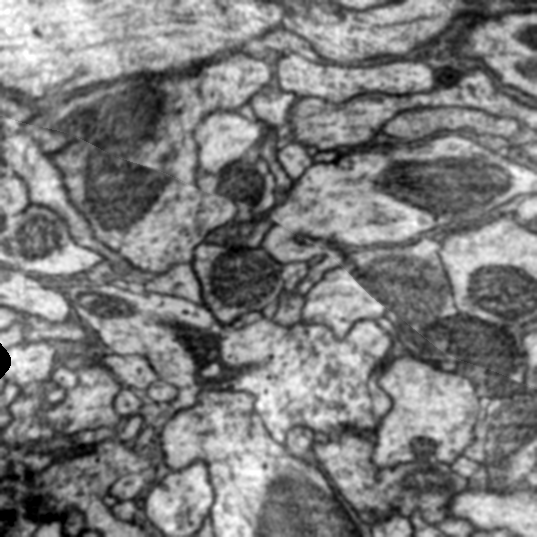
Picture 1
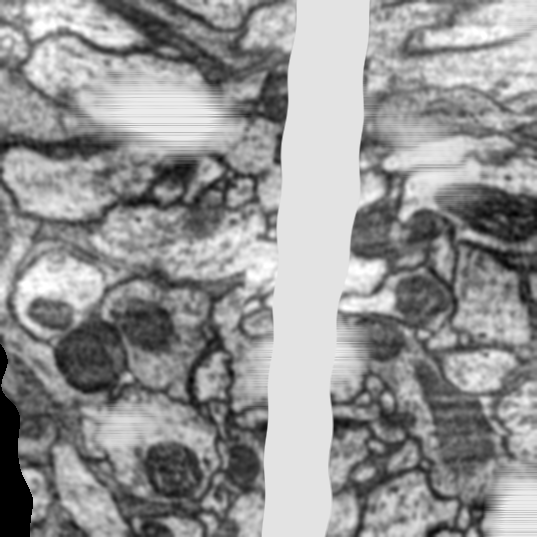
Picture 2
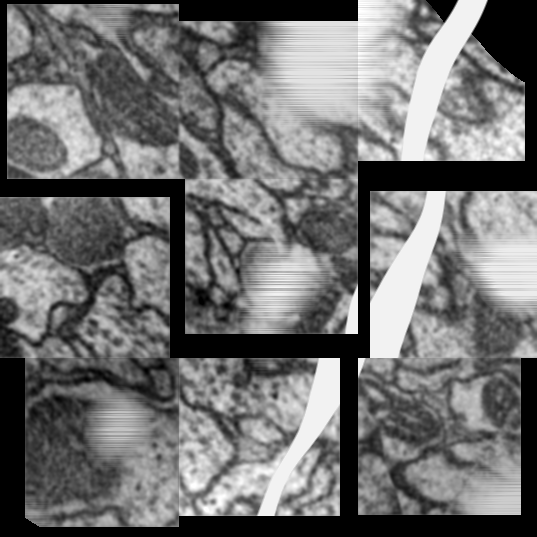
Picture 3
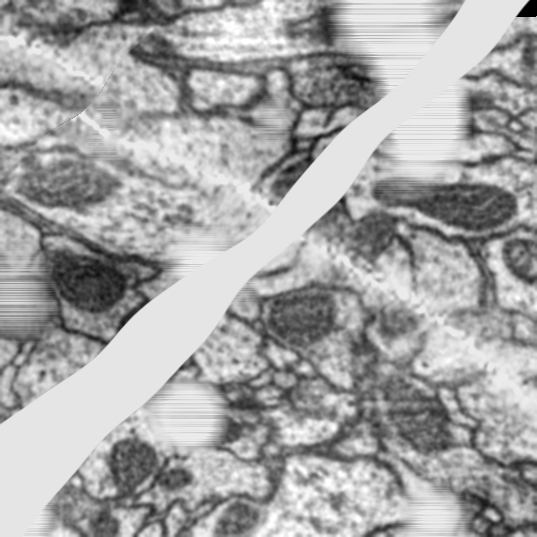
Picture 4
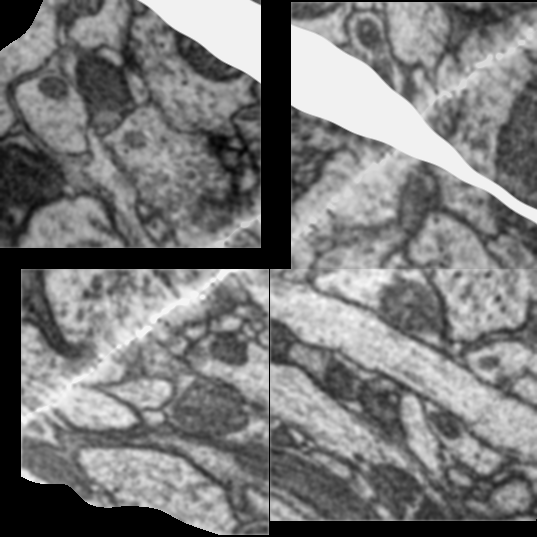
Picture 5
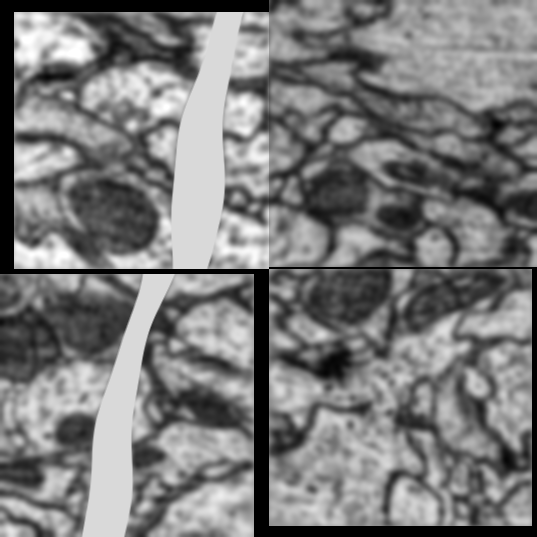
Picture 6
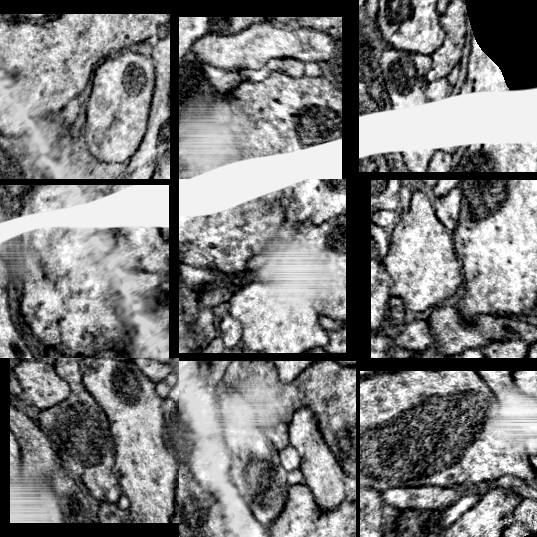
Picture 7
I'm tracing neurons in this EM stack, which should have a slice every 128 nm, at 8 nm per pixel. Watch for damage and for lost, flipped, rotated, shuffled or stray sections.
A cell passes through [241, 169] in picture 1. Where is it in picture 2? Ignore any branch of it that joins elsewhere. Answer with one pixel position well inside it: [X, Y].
[374, 230]

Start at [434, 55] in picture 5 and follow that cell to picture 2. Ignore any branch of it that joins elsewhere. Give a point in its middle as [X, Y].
[248, 522]

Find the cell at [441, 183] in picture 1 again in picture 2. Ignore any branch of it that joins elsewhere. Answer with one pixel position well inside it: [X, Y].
[214, 244]

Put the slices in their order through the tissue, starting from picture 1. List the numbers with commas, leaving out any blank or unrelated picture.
1, 3, 6, 4, 2, 7, 5

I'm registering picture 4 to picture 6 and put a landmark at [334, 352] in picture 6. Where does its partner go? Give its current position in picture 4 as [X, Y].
[281, 367]

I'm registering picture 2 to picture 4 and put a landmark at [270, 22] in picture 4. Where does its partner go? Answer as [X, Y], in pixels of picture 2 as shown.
[289, 20]

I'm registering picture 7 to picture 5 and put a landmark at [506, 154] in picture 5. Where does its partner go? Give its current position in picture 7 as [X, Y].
[406, 419]

